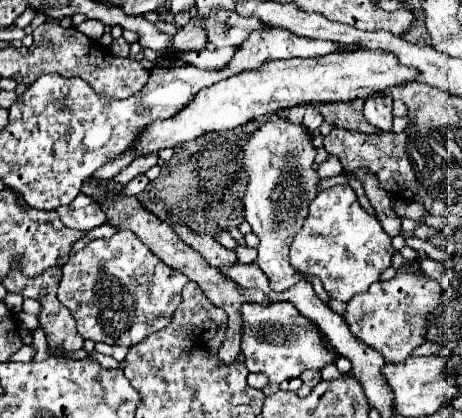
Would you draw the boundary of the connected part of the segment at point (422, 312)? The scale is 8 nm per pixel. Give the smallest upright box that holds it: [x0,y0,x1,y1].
[345,261,441,363]

